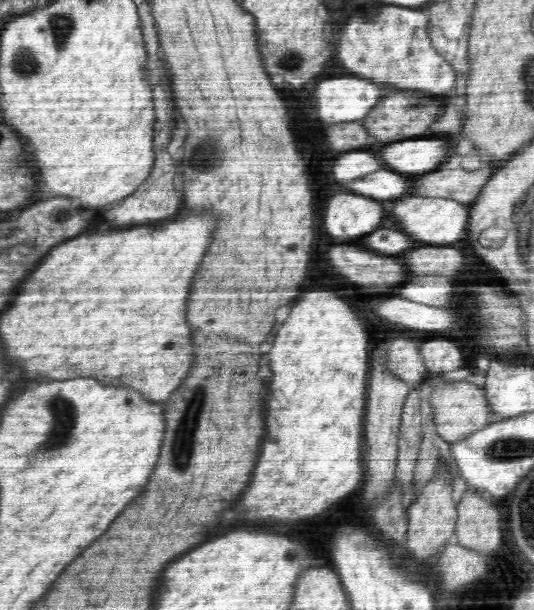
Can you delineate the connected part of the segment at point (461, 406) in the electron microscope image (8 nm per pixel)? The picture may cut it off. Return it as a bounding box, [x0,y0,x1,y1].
[420,375,494,443]

